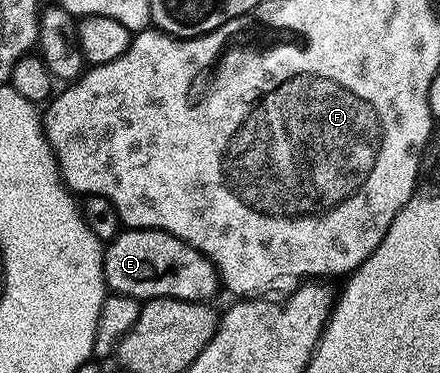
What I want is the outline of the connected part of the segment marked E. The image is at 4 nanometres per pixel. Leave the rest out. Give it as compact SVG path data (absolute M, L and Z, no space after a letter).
M125 228L114 240L107 242L104 284L111 292L130 295L141 303L155 297L208 303L222 289L220 273L209 257L190 247L187 241L160 229Z

